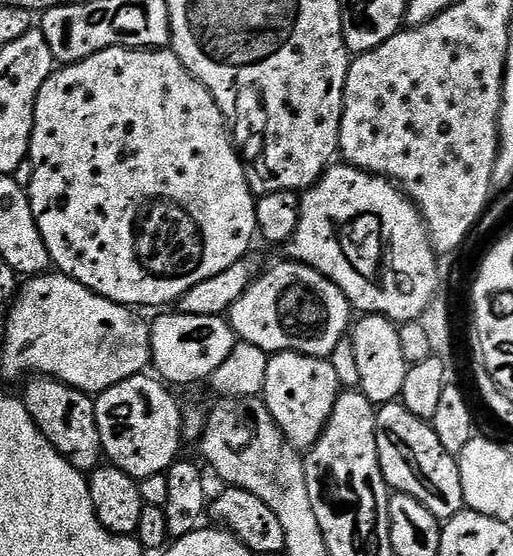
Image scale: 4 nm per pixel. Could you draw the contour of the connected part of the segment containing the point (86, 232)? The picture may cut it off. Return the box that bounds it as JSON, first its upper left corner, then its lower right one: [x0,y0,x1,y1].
[27,46,258,308]

